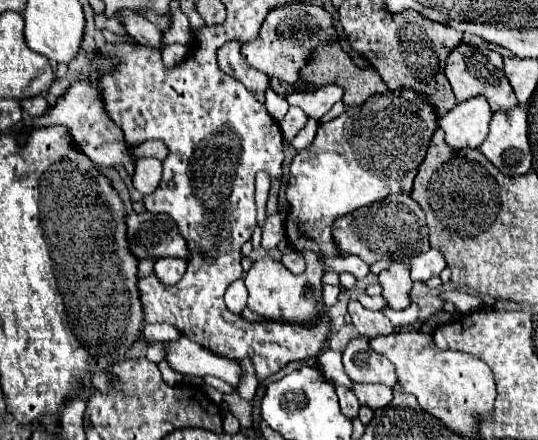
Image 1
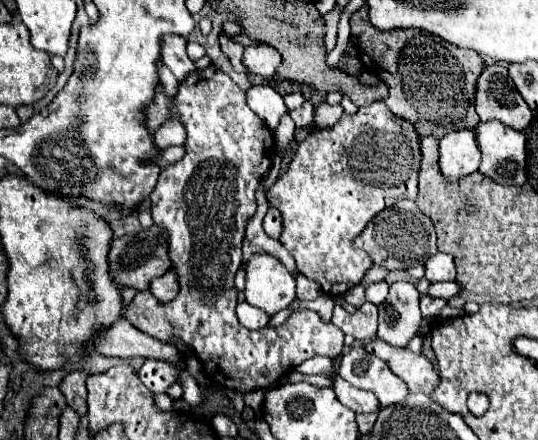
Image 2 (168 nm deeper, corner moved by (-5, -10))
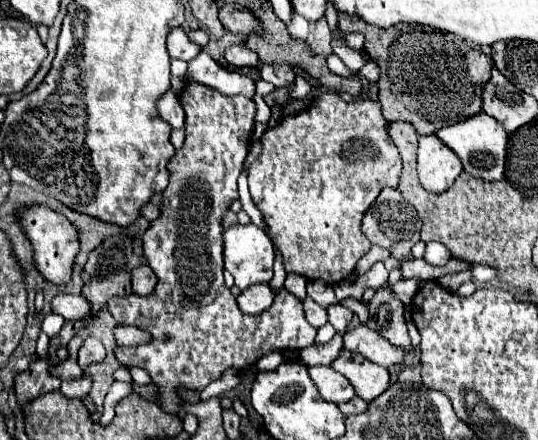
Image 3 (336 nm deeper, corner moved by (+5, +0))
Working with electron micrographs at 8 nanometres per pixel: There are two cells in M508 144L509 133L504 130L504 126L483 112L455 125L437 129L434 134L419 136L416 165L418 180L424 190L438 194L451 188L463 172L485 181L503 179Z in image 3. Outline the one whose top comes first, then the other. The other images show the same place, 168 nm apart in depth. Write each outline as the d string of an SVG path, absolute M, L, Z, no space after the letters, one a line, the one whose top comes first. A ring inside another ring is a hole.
M480 112L465 121L455 123L455 125L437 129L434 135L458 156L463 172L485 181L496 181L504 178L509 133L504 130L504 126L499 121L487 113Z
M434 134L419 136L417 176L424 190L444 193L463 173L460 159Z

